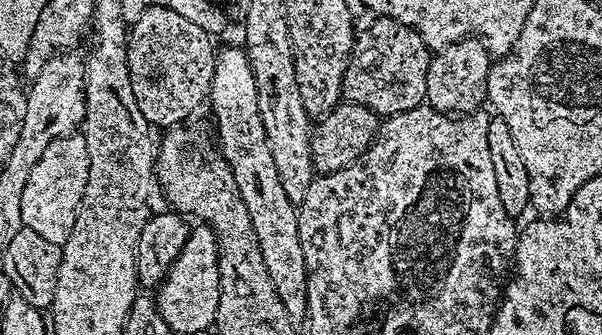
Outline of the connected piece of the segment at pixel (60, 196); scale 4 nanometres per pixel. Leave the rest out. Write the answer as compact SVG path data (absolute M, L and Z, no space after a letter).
M63 141L49 142L44 154L28 169L19 198L20 221L38 236L57 244L67 242L76 222L76 211L86 192L90 154L87 149Z

